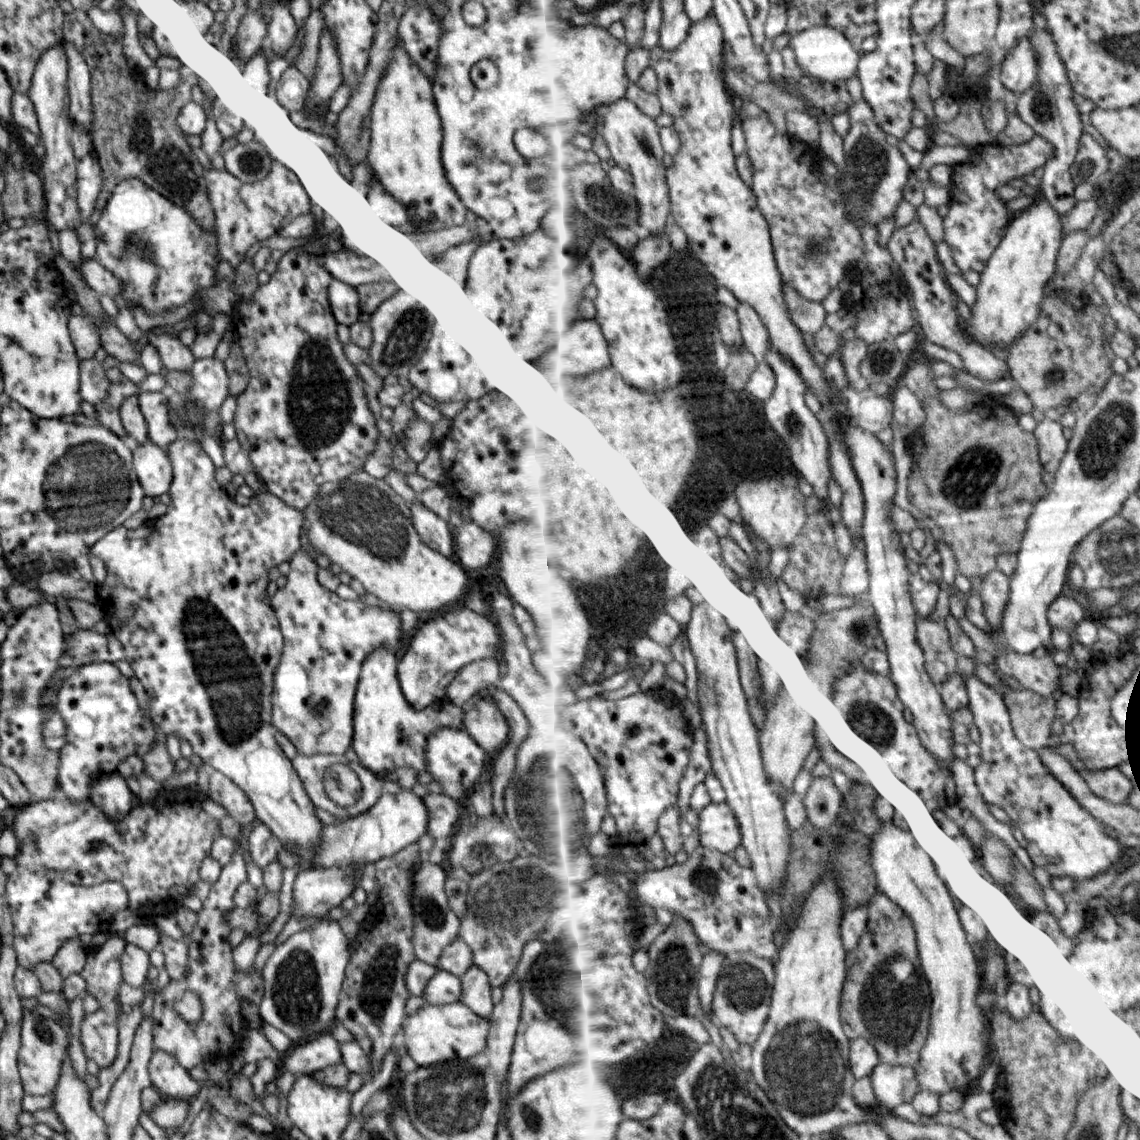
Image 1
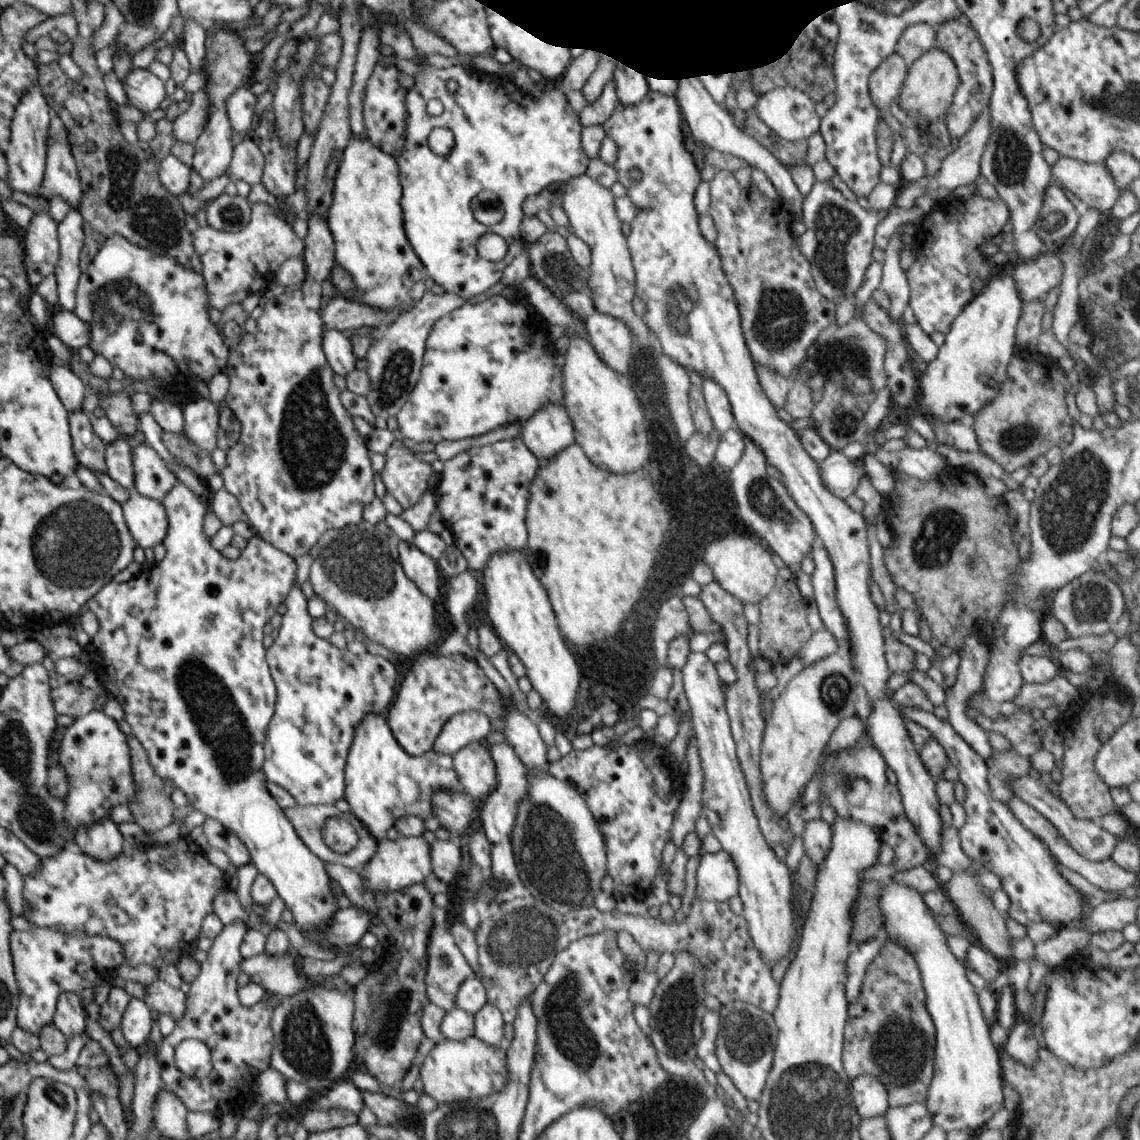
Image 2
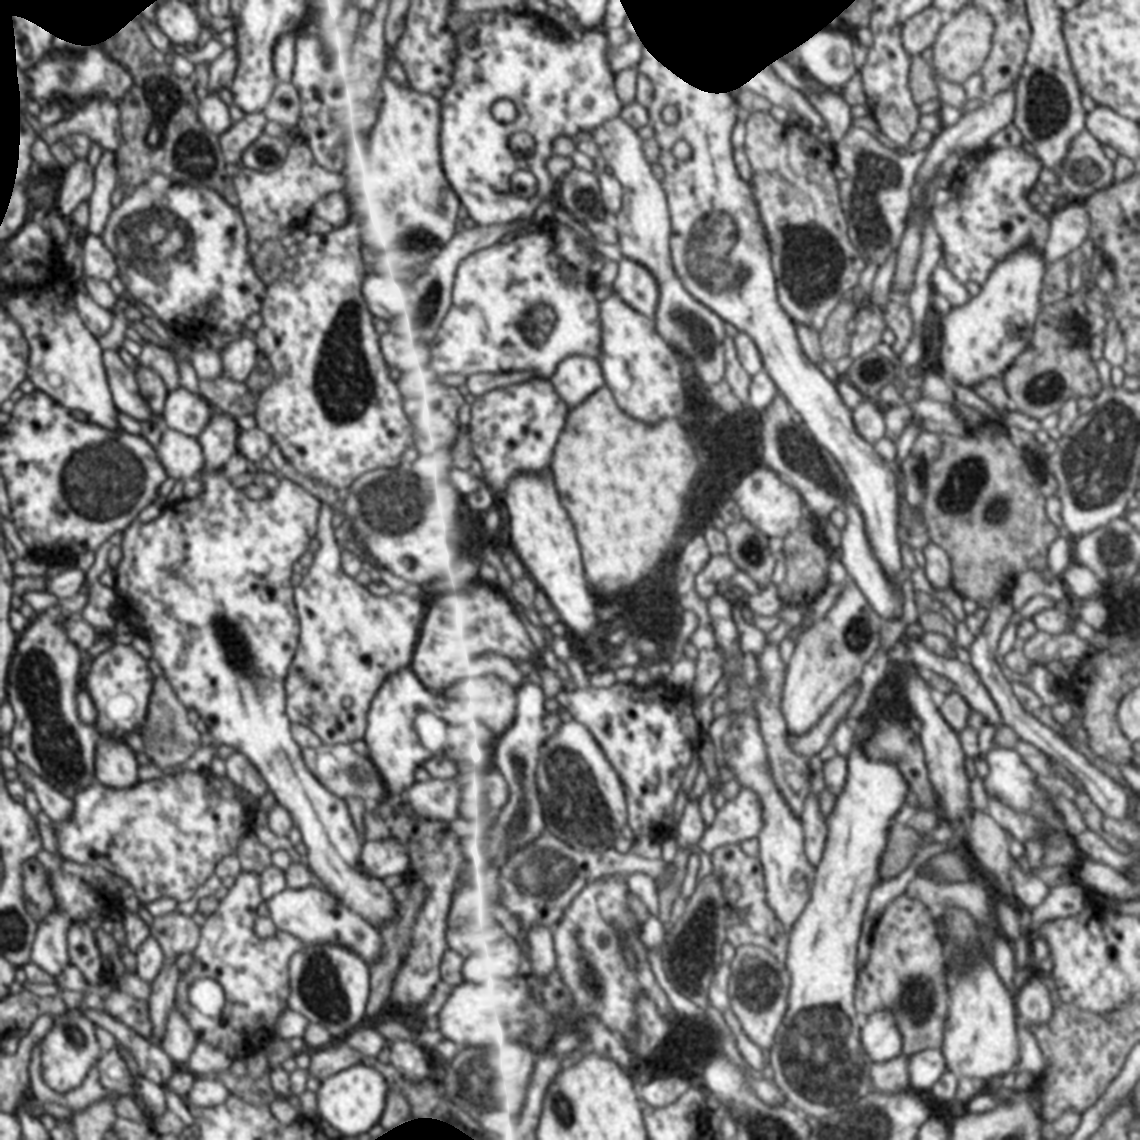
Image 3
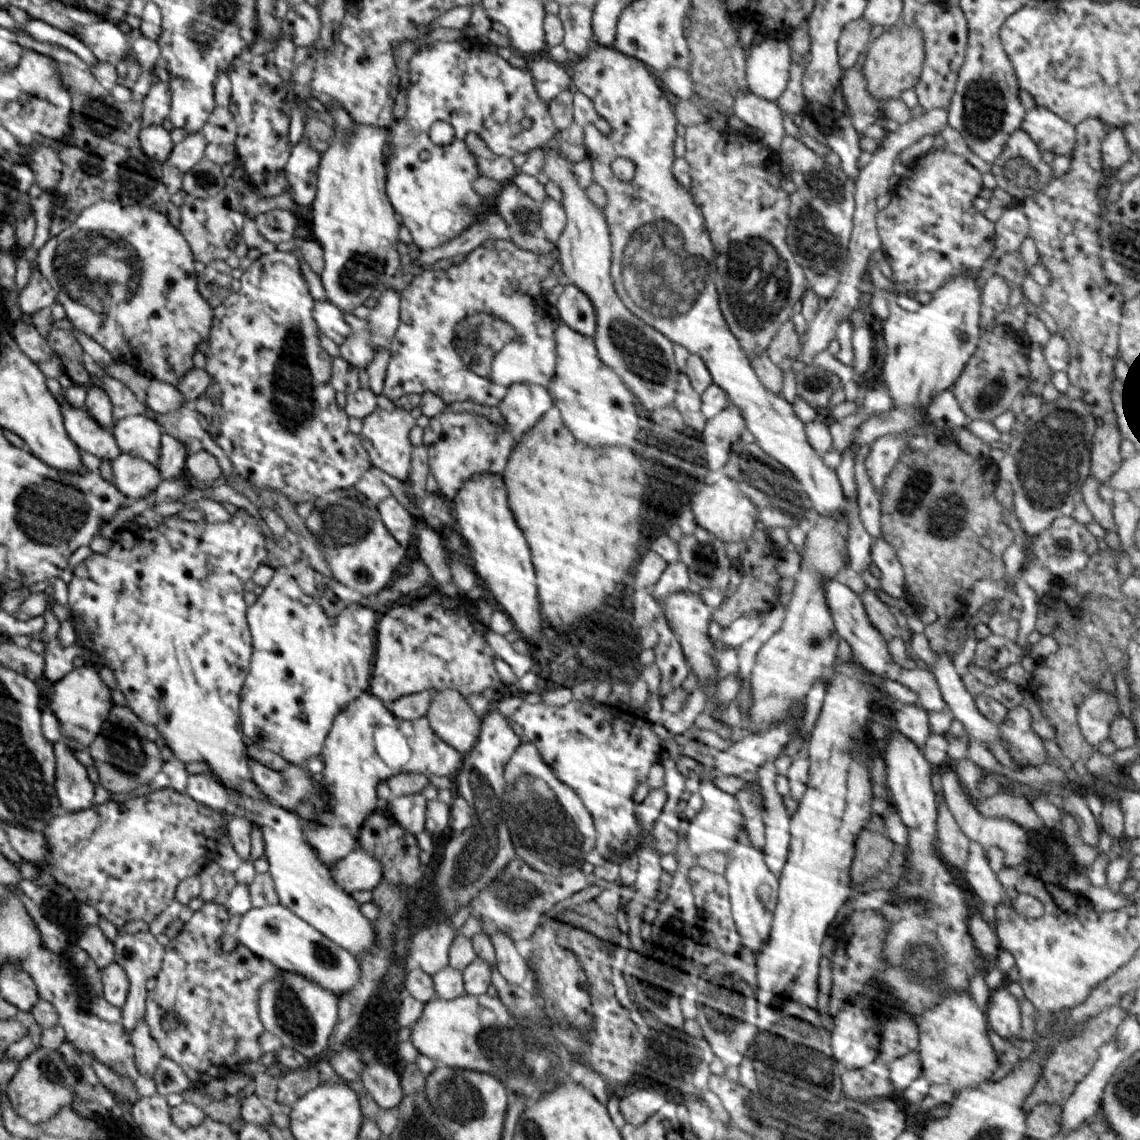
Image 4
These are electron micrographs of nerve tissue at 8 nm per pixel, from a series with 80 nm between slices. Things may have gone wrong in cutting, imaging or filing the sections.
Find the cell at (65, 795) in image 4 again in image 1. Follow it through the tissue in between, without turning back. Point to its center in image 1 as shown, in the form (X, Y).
(111, 795)

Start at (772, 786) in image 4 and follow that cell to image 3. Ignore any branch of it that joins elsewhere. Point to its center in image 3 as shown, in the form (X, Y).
(815, 825)

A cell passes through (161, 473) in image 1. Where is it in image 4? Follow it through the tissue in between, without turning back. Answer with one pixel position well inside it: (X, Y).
(136, 478)

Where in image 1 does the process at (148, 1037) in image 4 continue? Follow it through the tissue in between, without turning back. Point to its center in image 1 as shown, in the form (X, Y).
(171, 1080)

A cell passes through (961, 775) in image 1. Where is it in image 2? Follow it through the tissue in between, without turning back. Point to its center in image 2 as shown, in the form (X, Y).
(951, 854)

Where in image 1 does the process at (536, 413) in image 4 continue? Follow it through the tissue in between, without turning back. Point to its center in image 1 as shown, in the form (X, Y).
(584, 350)

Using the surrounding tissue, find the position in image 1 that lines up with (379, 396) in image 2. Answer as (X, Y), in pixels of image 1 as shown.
(394, 351)

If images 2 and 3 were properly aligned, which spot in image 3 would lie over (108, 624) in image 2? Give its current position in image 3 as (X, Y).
(131, 559)

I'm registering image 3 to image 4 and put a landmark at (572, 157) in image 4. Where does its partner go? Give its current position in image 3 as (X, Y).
(635, 139)

